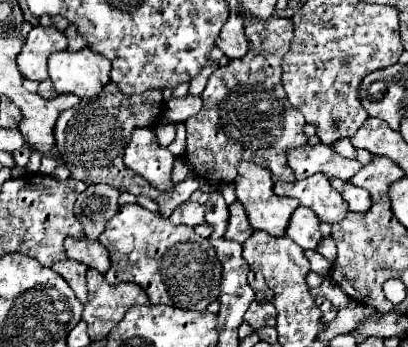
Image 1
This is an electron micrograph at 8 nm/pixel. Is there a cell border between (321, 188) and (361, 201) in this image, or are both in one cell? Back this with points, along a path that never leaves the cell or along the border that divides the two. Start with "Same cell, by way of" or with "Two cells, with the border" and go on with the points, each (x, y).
Two cells, with the border (330, 180), (331, 185), (341, 194), (341, 197), (343, 197), (343, 199), (347, 201), (349, 206), (348, 211)

